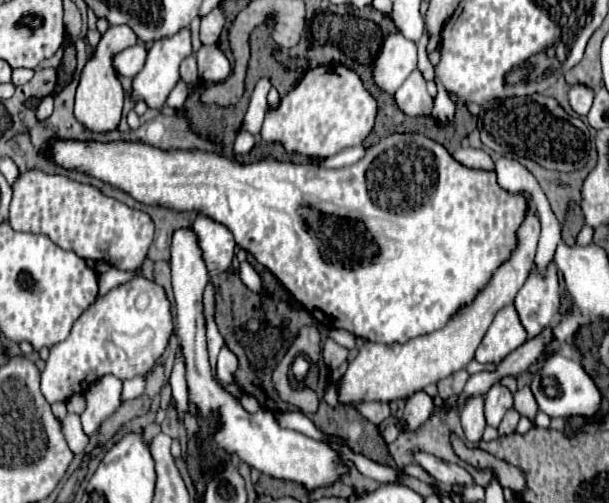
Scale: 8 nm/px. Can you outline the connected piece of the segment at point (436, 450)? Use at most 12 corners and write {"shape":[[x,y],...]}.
{"shape":[[439,409],[415,431],[401,431],[389,451],[399,469],[413,451],[449,461],[451,431],[463,437],[459,409]]}

